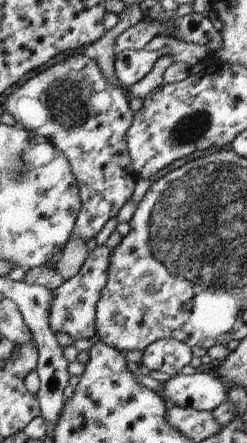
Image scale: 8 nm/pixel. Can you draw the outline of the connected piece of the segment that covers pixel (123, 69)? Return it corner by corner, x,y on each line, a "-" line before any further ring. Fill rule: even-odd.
126,49
115,54
115,74
121,86
127,89
139,80
145,79
164,52
163,49
157,51

